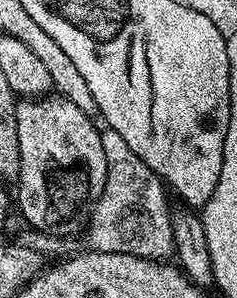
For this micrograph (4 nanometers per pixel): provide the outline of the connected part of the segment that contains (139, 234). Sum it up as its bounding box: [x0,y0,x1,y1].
[88,127,174,261]

